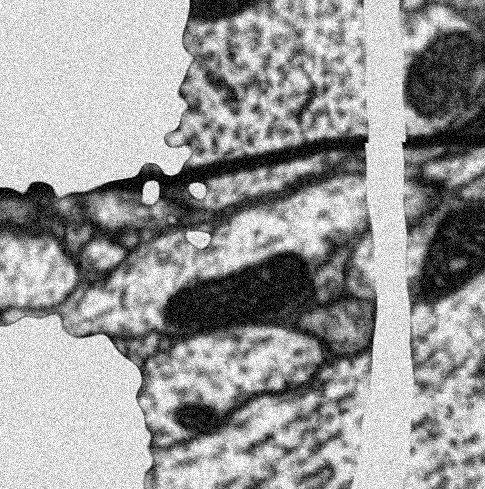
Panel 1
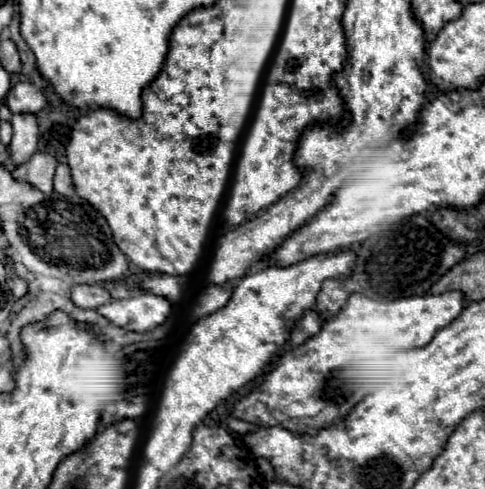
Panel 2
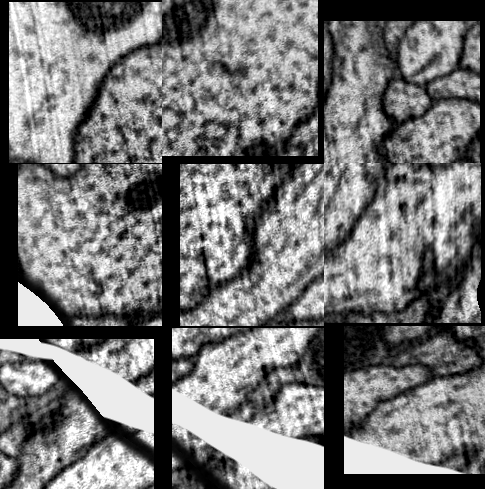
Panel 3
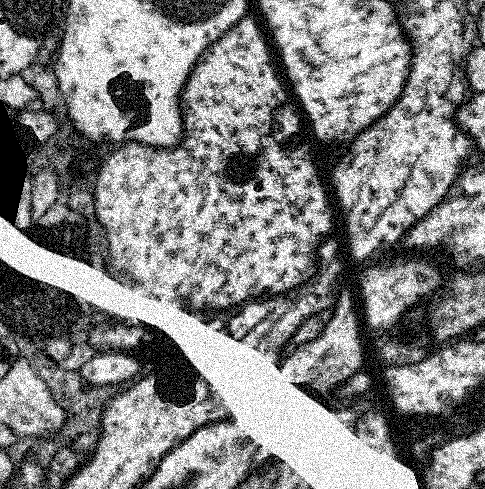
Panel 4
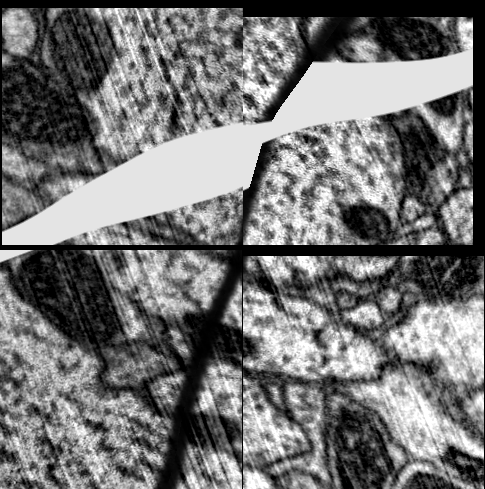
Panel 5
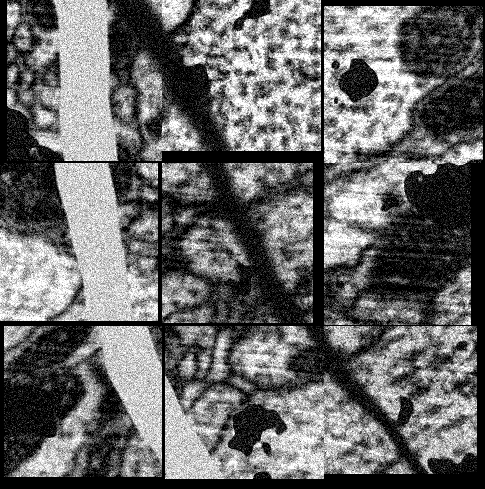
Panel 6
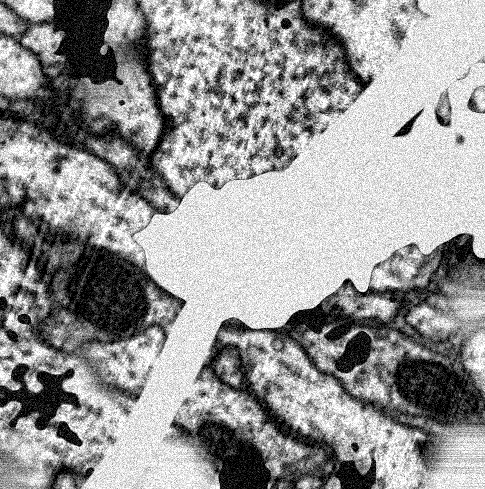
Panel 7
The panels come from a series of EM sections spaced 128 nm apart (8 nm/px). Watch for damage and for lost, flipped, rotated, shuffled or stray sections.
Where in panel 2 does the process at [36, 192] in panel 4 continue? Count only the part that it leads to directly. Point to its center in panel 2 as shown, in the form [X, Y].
[25, 126]

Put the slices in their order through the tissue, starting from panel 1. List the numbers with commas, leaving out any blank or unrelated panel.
1, 5, 6, 7, 2, 3, 4

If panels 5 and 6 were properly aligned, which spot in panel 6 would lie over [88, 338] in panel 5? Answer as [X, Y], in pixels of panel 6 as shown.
[421, 284]

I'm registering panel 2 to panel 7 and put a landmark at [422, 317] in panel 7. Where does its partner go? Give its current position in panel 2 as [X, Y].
[158, 299]

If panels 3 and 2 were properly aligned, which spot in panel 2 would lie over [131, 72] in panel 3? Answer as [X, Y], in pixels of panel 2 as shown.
[186, 23]

